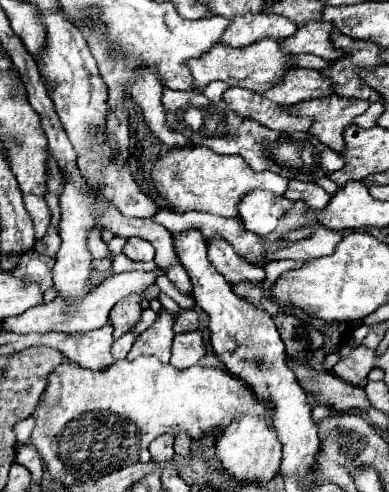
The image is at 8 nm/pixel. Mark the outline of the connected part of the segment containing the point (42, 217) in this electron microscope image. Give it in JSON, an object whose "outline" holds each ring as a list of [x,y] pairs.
{"outline":[[[23,193],[23,201],[25,201],[25,209],[27,213],[31,215],[33,219],[33,225],[35,225],[35,237],[41,239],[49,227],[49,219],[51,219],[51,213],[49,213],[49,207],[45,203],[43,197],[35,197],[35,195],[25,195]]]}

